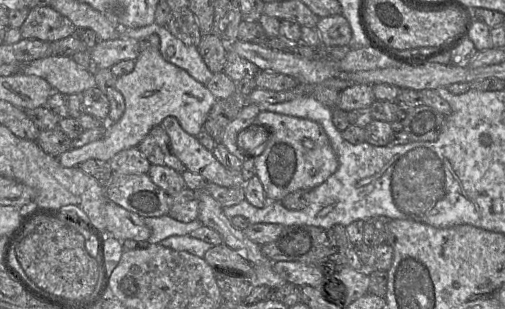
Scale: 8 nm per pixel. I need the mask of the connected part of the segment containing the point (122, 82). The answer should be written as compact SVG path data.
M142 43L142 49L135 59L133 70L116 78L116 88L125 101L125 109L120 119L113 123L106 122L105 135L79 148L57 156L64 167L78 167L88 159L110 161L118 152L138 147L150 130L168 117L175 117L181 127L190 135L196 136L204 126L216 98L207 86L193 78L184 69L168 62L161 55L159 48Z

